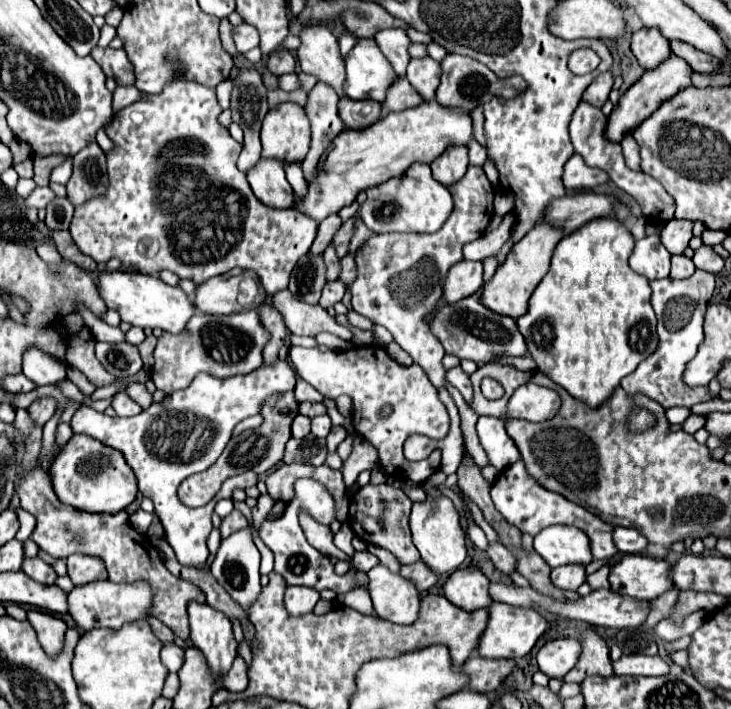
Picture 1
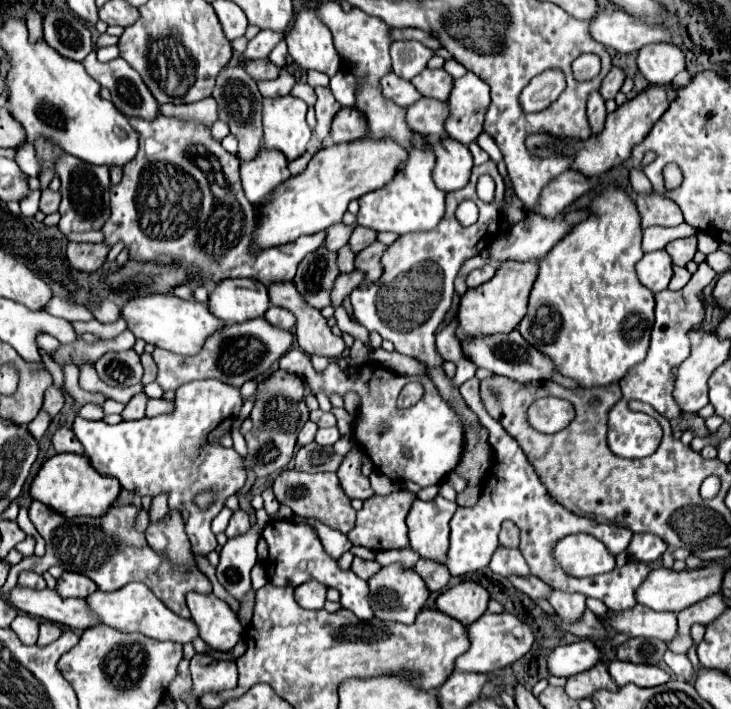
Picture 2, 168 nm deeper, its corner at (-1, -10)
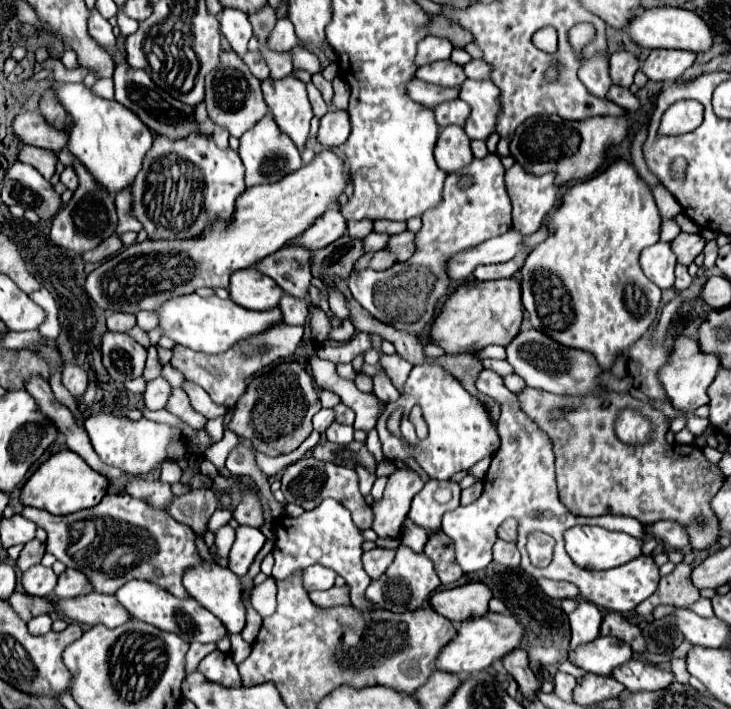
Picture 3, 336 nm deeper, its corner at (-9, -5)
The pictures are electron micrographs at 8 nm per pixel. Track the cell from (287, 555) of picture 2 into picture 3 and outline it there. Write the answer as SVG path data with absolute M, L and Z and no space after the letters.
M324 499L316 509L302 513L300 517L280 517L276 521L276 545L274 545L274 569L272 569L272 577L274 579L286 579L290 577L294 571L306 569L310 565L324 565L334 569L338 575L342 575L346 579L346 583L352 589L352 605L360 607L364 605L364 591L370 585L370 577L366 575L364 567L362 567L362 545L364 545L364 537L362 537L362 529L358 529L352 523L350 511L346 511L338 501L334 499Z

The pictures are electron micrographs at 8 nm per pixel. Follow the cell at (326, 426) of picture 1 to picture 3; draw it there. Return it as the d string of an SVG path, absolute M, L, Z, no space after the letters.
M332 423L326 431L326 439L332 443L340 443L340 445L348 445L354 439L354 427L350 425L342 425L342 423Z

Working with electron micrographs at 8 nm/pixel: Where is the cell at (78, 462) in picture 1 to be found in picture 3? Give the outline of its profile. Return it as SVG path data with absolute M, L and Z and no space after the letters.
M66 449L56 455L52 455L46 463L42 463L34 475L24 483L20 501L22 505L30 505L36 509L44 509L54 515L70 515L80 509L90 509L92 505L98 505L100 499L106 495L108 479L96 473L80 455Z

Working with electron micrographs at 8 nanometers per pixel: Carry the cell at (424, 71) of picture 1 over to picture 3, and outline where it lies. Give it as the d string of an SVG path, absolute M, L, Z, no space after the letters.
M450 59L420 67L416 71L416 77L426 83L434 83L434 85L442 85L442 87L460 87L460 83L464 83L464 79L466 79L464 69L456 63L452 63Z

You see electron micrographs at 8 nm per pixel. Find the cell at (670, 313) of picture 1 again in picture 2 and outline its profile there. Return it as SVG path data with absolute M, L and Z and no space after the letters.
M702 262L696 270L696 274L692 274L690 282L678 290L678 292L670 292L670 290L662 290L656 294L656 322L652 328L652 340L650 340L650 350L648 356L642 364L634 366L628 376L624 376L624 380L620 380L620 388L622 388L622 398L626 398L626 402L631 400L640 400L650 404L656 412L660 412L662 416L666 416L668 420L680 418L682 410L676 404L676 398L672 396L672 388L674 388L674 368L680 366L692 350L692 342L688 338L688 332L694 330L696 326L702 324L706 308L702 302L702 290L704 286L708 286L714 280L714 272L712 268Z

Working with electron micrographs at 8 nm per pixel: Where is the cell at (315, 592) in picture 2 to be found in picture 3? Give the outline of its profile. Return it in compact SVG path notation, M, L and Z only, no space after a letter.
M312 565L304 569L304 587L308 591L316 589L330 589L334 585L336 573L332 569L326 569L324 565Z

